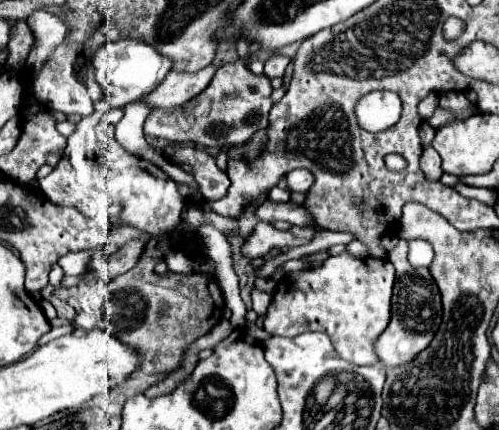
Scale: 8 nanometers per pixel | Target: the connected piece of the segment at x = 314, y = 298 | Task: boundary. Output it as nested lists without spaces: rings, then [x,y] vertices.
[[[348,252],[330,256],[322,266],[286,274],[278,282],[276,298],[272,298],[268,312],[264,316],[264,330],[270,336],[298,336],[304,332],[326,332],[340,358],[358,366],[378,364],[380,360],[374,352],[374,338],[378,338],[382,330],[386,330],[386,324],[390,322],[392,286],[394,286],[394,266],[386,258],[354,258]]]

